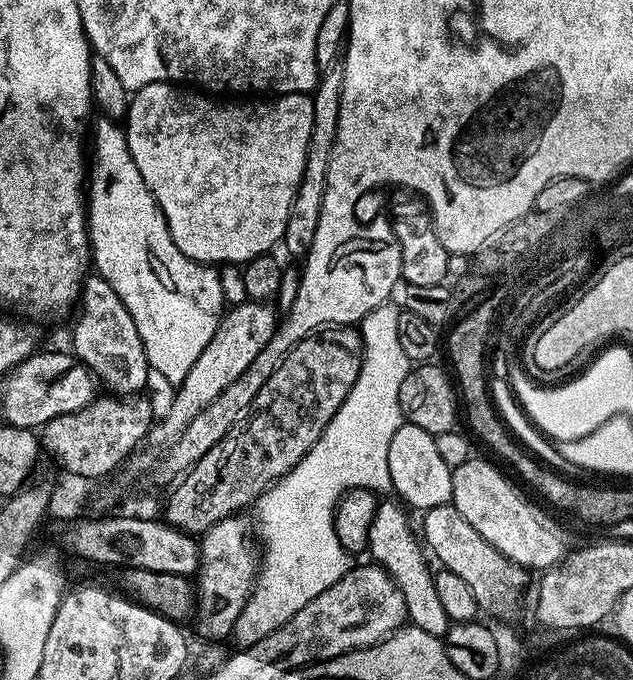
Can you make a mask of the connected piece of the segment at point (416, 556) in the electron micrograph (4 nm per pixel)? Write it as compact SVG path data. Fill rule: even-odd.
M377 503L374 522L370 526L368 552L371 559L381 568L385 568L393 582L402 590L411 627L420 628L426 634L437 638L447 637L450 621L446 609L438 598L433 569L428 569L428 564L424 561L425 549L417 533L416 536L412 533L407 514L399 508L399 503L396 504Z

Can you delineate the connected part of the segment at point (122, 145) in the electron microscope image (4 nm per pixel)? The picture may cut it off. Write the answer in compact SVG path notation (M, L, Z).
M107 118L97 121L96 129L94 124L90 132L90 171L86 176L90 260L98 275L110 282L110 286L114 286L114 294L122 298L122 306L130 310L130 318L134 318L134 326L138 326L138 334L146 350L149 369L155 375L157 372L162 379L169 380L172 386L178 386L186 374L190 374L190 366L198 362L198 354L206 350L210 338L214 338L214 330L218 330L220 325L221 315L226 308L222 298L220 273L215 267L186 258L186 254L174 246L166 218L156 205L146 182L142 182L138 166L134 166L123 127L117 121Z

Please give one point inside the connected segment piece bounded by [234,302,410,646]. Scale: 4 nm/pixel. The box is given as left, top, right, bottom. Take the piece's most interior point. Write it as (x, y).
(294, 518)

